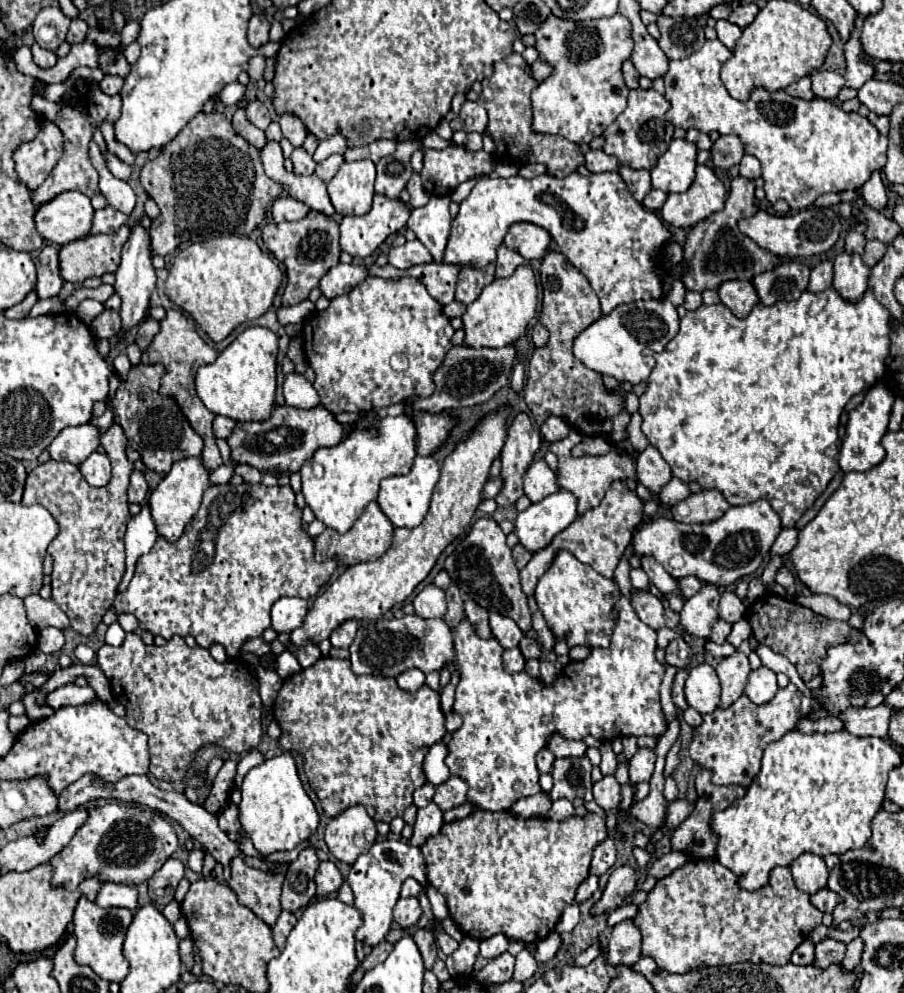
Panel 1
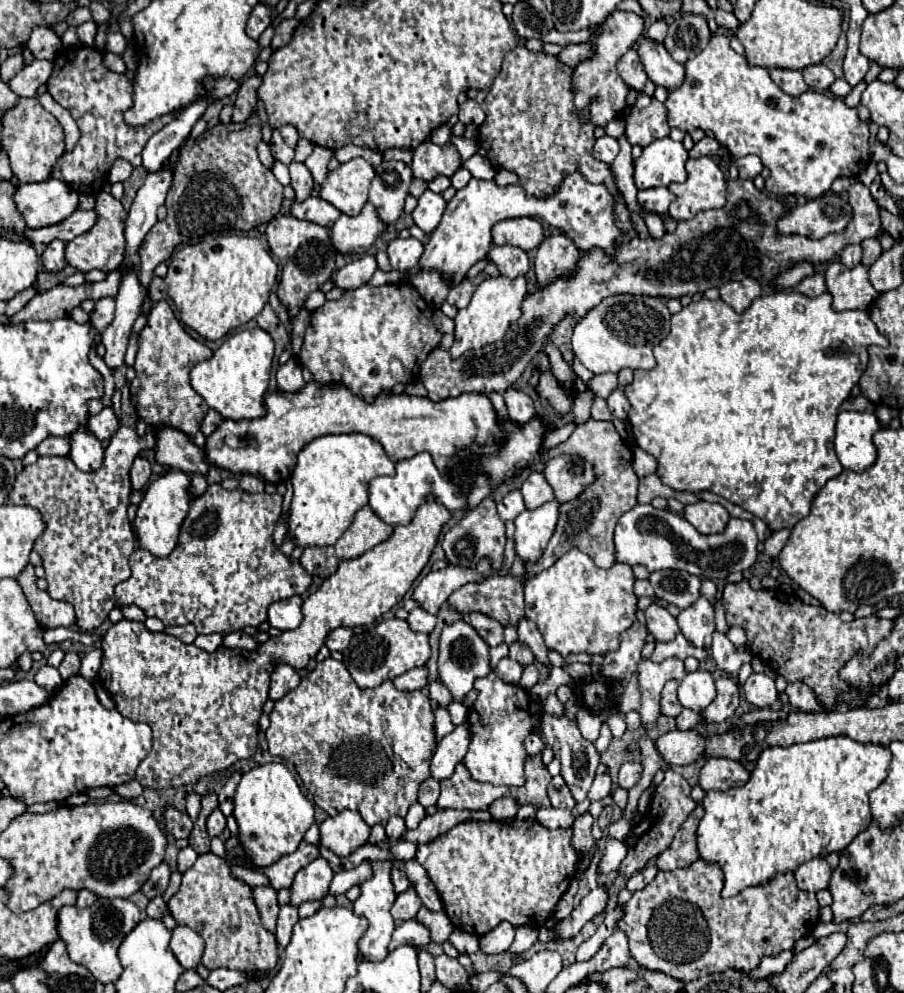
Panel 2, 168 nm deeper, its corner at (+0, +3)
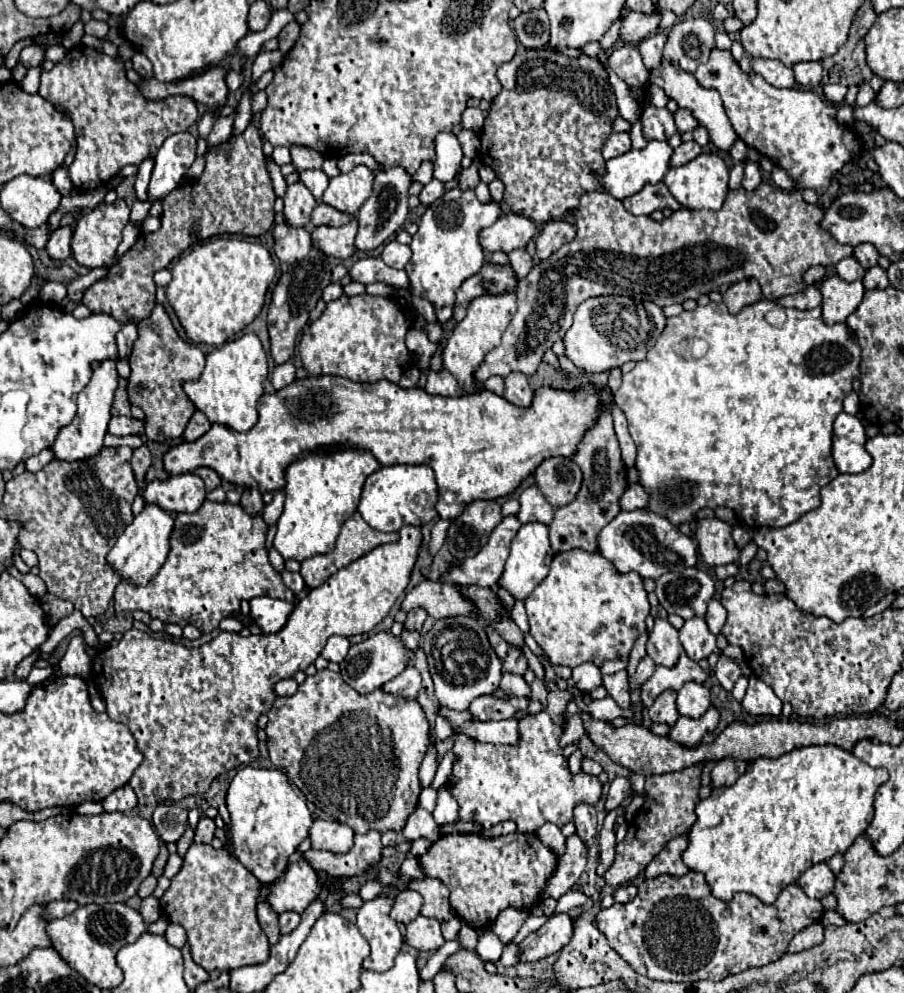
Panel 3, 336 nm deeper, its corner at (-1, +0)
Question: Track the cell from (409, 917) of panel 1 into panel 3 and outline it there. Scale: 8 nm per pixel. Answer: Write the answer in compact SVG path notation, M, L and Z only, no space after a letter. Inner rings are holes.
M403 890L395 896L395 906L391 908L391 918L403 924L409 924L413 918L419 916L421 910L421 894L415 890Z

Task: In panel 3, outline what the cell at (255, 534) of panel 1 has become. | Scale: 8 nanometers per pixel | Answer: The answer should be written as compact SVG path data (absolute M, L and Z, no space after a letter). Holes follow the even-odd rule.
M205 500L197 512L181 512L175 516L175 528L171 534L171 552L161 566L161 570L155 574L155 578L149 580L145 586L137 586L131 580L123 580L115 588L115 610L145 610L151 614L151 618L161 620L163 624L177 624L185 628L187 624L193 624L199 628L201 634L211 634L223 618L231 618L233 612L241 614L239 604L243 600L253 600L257 596L271 596L279 600L295 600L295 592L289 590L281 574L269 564L267 560L267 548L265 548L265 534L267 524L261 514L247 514L239 504L231 502L209 502Z

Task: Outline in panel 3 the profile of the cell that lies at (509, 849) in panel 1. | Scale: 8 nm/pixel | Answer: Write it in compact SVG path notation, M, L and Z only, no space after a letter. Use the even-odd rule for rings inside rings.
M513 832L485 838L481 834L443 834L419 858L425 876L439 878L451 892L449 902L455 914L471 928L489 928L501 910L531 910L541 902L541 894L557 868L557 854L545 846L537 834Z

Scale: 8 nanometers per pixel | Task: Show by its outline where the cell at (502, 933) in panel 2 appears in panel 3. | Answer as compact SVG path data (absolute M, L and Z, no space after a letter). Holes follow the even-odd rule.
M503 910L503 914L499 914L499 918L491 924L491 930L499 936L503 944L507 944L515 938L527 916L529 914L523 914L523 910Z

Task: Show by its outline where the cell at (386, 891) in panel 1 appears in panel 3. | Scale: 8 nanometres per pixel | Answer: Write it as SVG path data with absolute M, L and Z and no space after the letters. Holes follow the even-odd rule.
M377 896L357 910L357 928L369 940L371 954L363 960L365 970L385 972L393 966L393 958L399 954L403 936L397 922L389 918L393 898Z

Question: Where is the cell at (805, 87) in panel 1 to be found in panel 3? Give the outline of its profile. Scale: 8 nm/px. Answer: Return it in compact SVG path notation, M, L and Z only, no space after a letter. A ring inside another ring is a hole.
M753 58L751 68L761 74L769 84L777 88L795 88L795 74L791 68L787 68L779 60L763 60L763 58Z

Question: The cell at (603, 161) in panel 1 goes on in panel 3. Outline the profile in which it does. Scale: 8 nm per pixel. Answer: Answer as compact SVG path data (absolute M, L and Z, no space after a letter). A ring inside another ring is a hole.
M621 132L621 134L611 134L607 138L607 142L603 144L601 152L605 160L611 160L615 156L621 156L625 152L631 150L631 140L629 140L629 132Z

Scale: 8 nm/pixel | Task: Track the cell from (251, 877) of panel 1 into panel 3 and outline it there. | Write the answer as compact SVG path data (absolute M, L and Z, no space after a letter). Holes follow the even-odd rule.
M259 900L257 902L257 918L259 918L259 924L263 928L263 932L267 934L269 938L269 944L275 944L279 940L279 920L277 920L277 912L271 908L269 902L265 900Z

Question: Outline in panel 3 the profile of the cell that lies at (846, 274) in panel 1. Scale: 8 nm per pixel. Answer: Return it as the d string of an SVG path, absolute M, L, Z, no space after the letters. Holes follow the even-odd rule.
M833 274L823 280L821 294L823 294L823 304L821 304L823 320L827 324L837 324L847 320L847 316L857 310L857 306L863 300L865 288L861 280L845 282L837 274Z

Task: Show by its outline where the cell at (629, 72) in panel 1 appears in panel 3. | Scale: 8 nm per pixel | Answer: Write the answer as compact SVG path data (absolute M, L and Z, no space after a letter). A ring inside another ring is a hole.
M625 44L625 46L615 48L609 54L609 66L629 86L639 88L639 90L649 86L649 70L645 68L637 46Z

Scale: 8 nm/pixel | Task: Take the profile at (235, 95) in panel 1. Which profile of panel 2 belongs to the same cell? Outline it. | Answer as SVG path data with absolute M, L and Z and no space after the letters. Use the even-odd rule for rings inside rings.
M198 99L194 101L190 107L184 107L184 111L166 127L162 127L158 133L154 133L144 151L142 151L142 167L146 169L146 173L154 173L158 171L166 159L170 159L170 155L182 147L184 139L190 135L190 129L194 127L194 123L200 119L200 115L204 113L204 109L214 103L212 99Z

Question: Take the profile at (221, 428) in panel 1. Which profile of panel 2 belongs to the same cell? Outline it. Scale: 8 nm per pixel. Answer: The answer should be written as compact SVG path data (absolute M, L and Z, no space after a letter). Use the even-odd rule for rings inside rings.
M208 409L208 413L206 413L206 417L202 419L202 423L200 423L200 431L208 437L218 425L220 425L220 421L222 421L222 417L214 411L214 409Z

